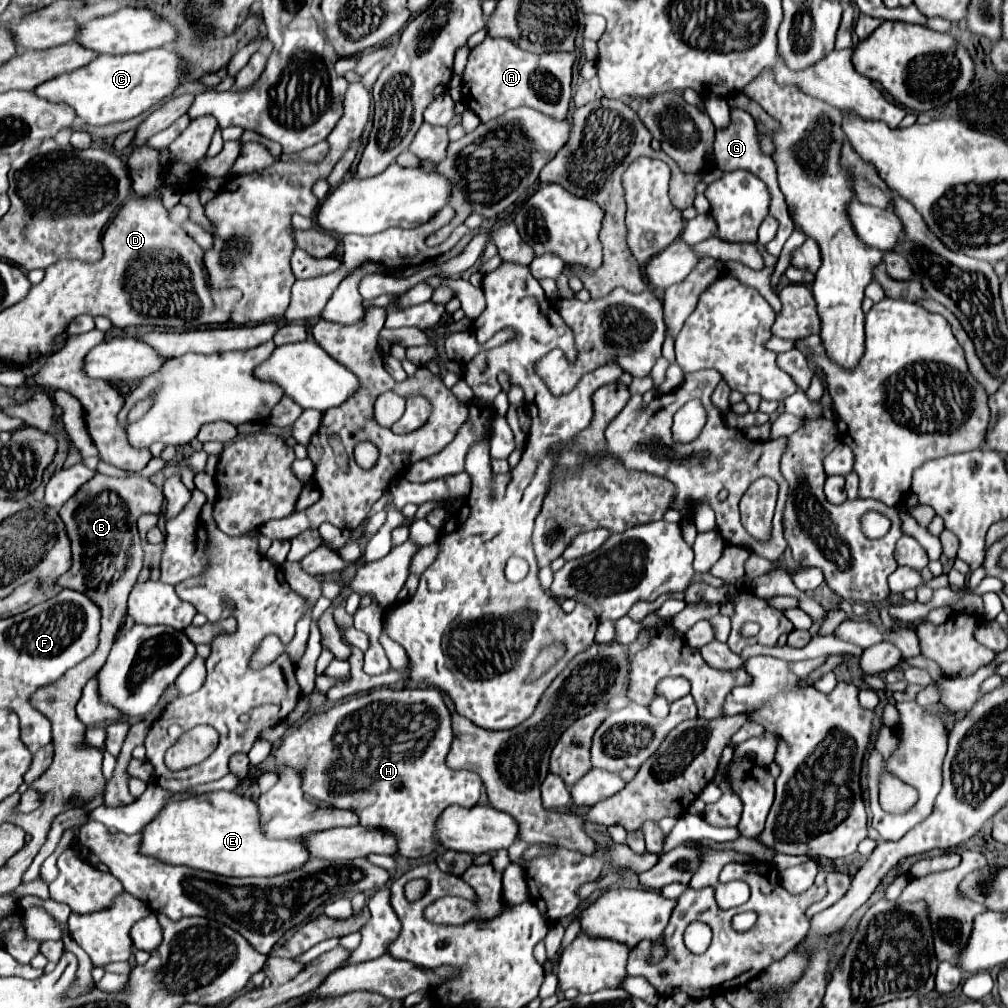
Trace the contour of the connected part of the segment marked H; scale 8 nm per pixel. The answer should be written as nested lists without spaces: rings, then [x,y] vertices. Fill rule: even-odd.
[[[381,687],[365,695],[347,697],[327,711],[313,713],[303,723],[289,729],[279,749],[275,749],[275,763],[305,769],[303,791],[307,797],[331,807],[353,809],[363,827],[391,831],[399,839],[399,855],[423,857],[431,855],[439,841],[435,839],[437,821],[443,809],[453,803],[473,807],[481,795],[479,775],[473,771],[455,771],[447,767],[447,753],[455,739],[451,711],[443,695],[433,689],[391,689]]]

